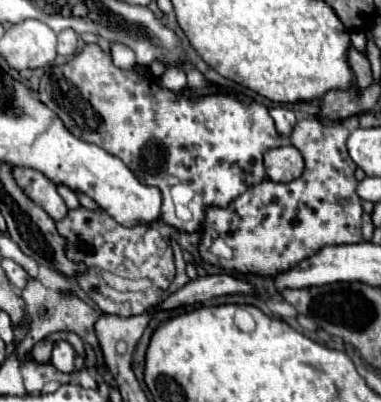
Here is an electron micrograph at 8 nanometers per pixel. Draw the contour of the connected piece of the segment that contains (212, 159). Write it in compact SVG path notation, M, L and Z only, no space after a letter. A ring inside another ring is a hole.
M96 43L86 45L72 61L64 65L50 67L40 79L40 95L38 99L50 107L64 123L64 127L86 143L94 143L102 147L106 153L124 161L124 165L144 183L154 185L162 191L166 199L166 207L162 207L160 221L172 225L178 231L194 233L202 229L204 223L204 207L228 207L232 199L242 195L248 187L264 181L264 163L262 157L268 149L280 147L280 135L274 127L274 121L268 113L268 107L252 101L244 103L238 99L236 89L222 87L212 95L194 95L190 87L184 87L180 93L164 89L160 81L152 75L136 75L136 71L118 69L110 55L104 53ZM176 183L194 185L194 199L190 201L192 219L180 221L174 215L174 205L170 199L170 189Z

